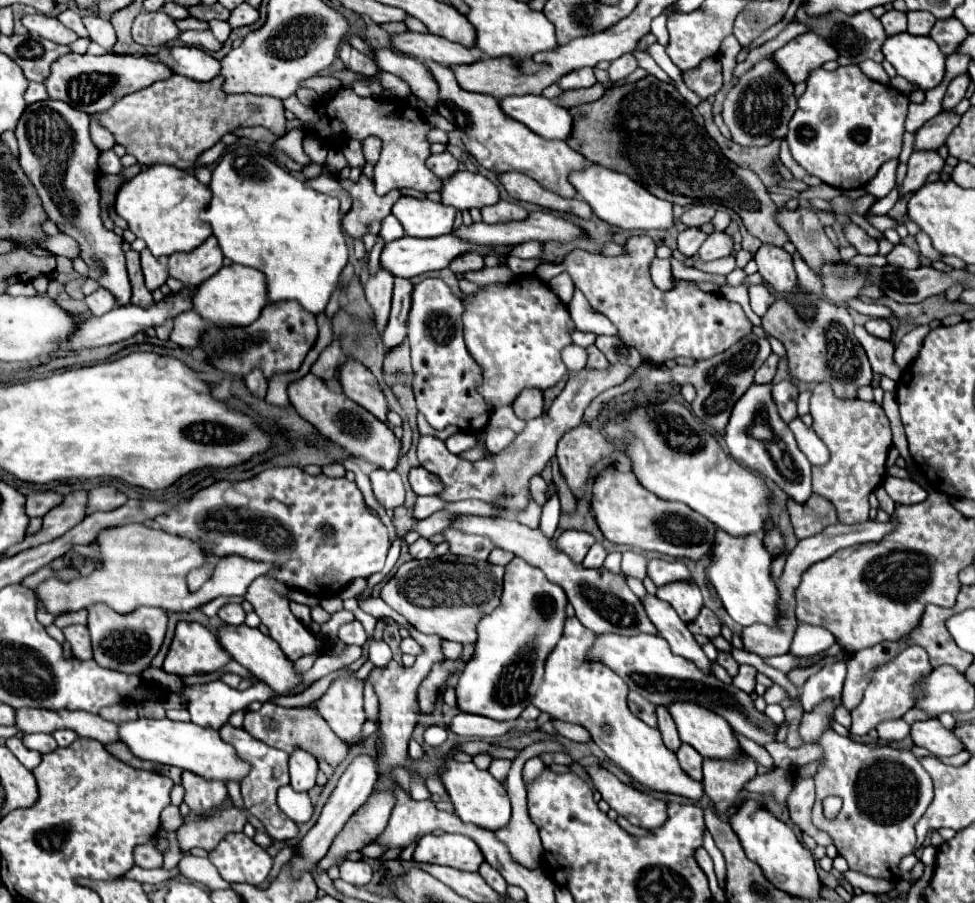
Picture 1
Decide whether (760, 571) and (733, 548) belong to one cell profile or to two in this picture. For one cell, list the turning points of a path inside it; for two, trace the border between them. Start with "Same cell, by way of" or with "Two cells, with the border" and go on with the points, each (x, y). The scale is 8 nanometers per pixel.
Same cell, by way of (746, 563)

